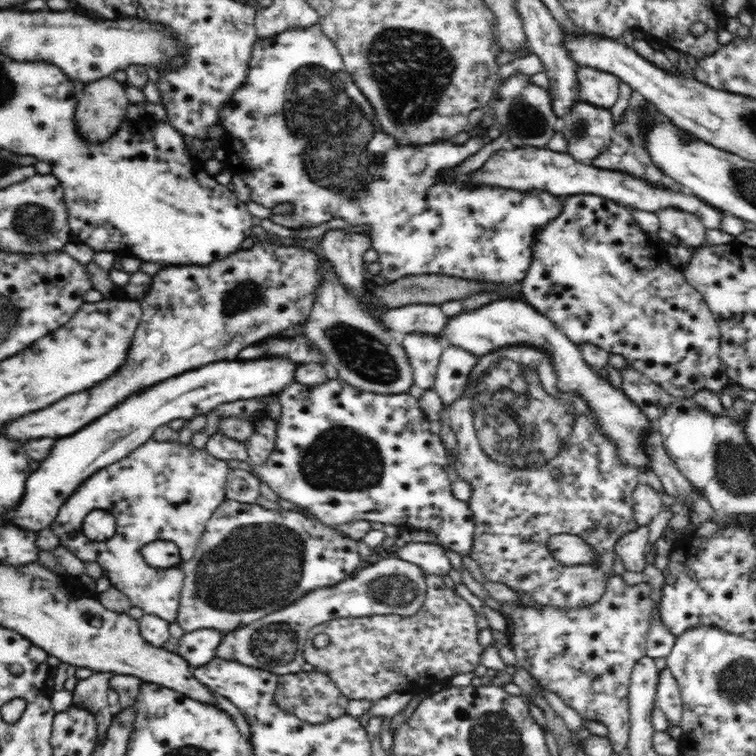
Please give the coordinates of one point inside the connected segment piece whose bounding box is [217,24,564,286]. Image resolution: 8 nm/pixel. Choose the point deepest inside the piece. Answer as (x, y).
(420, 221)

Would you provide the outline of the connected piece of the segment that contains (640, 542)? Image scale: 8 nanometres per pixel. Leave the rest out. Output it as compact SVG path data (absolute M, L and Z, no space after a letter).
M639 526L636 530L626 533L615 544L614 551L622 558L624 568L632 572L643 572L648 549L648 534L647 526Z

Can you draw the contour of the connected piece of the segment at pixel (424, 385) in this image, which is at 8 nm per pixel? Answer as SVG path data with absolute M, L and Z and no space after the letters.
M410 332L403 340L415 385L422 390L432 390L434 378L445 343L436 336Z

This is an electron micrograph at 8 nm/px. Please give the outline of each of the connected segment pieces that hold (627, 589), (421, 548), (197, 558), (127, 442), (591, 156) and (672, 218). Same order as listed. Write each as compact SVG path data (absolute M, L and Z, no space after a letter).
M608 571L607 575L607 585L604 589L604 594L596 601L592 603L592 606L584 606L582 608L555 608L554 606L543 606L540 605L539 608L532 608L530 606L524 606L521 602L510 602L501 603L502 615L508 621L508 629L506 632L510 648L514 651L516 655L517 665L526 669L530 676L534 677L538 683L545 689L555 692L568 706L572 707L578 714L586 721L596 721L602 723L605 728L607 728L607 739L610 740L612 744L612 749L614 753L624 755L629 738L630 730L630 715L629 715L629 702L628 702L628 692L629 685L631 682L632 670L634 669L634 664L644 658L647 655L647 637L651 626L651 613L653 612L652 597L650 597L650 585L648 583L642 582L636 585L629 586L624 583L624 580L620 575Z
M406 543L392 555L417 564L425 574L435 574L443 577L452 570L450 560L446 556L446 549L436 543Z
M227 498L206 521L204 532L200 535L195 548L195 555L190 560L182 561L181 564L184 571L184 582L179 596L177 624L180 625L185 633L200 629L214 629L220 630L220 633L224 636L235 632L238 628L252 625L252 622L260 621L264 616L268 616L268 614L283 610L286 606L292 605L292 602L296 602L298 598L302 598L310 590L340 584L340 582L354 575L354 572L358 570L360 554L358 553L357 540L348 537L344 538L344 534L340 534L340 531L336 531L336 529L327 527L310 512L304 513L304 510L292 511L282 508L279 510L269 510L256 503L242 503Z
M268 357L246 362L240 360L238 362L210 362L208 366L202 366L198 370L188 370L160 381L156 383L156 386L152 385L136 394L132 394L126 398L126 402L121 402L104 416L92 420L82 430L56 440L50 454L40 462L36 470L32 470L28 474L26 484L24 484L26 490L24 490L22 500L18 500L16 508L6 512L4 519L10 523L10 526L22 528L26 531L34 532L49 527L56 520L56 516L60 512L59 508L70 498L71 494L74 494L82 482L90 478L94 472L122 460L144 442L148 442L153 438L153 434L158 427L169 424L174 419L186 419L188 421L194 416L207 415L212 410L217 409L219 405L236 400L265 398L270 394L277 395L278 392L282 392L282 388L286 388L288 384L295 381L294 372L296 372L296 363L284 357Z
M578 101L559 121L558 131L568 141L569 156L584 165L593 165L594 160L608 150L615 138L615 123L610 109Z
M662 208L655 212L661 227L672 232L674 239L687 247L705 244L705 230L701 220L692 213L685 213L676 208Z

